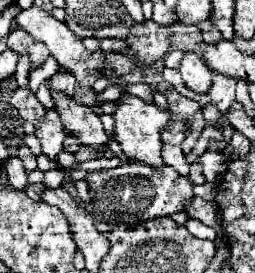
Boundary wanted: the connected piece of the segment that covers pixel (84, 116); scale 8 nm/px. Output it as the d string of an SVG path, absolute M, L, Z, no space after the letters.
M47 80L47 88L51 92L51 98L55 100L55 110L59 112L67 132L77 136L81 140L81 144L89 144L93 148L107 144L109 138L103 130L103 124L101 124L99 116L93 114L93 110L89 106L77 102L75 98L67 96L65 92L53 90L51 80Z

